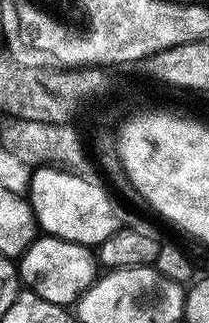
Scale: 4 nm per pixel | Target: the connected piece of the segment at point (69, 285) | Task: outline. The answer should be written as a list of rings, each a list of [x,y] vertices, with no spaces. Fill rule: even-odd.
[[[48,234],[36,238],[17,263],[19,278],[24,288],[36,291],[41,297],[45,297],[45,301],[64,305],[74,304],[95,283],[95,267],[97,268],[97,255],[90,246],[70,243]]]

